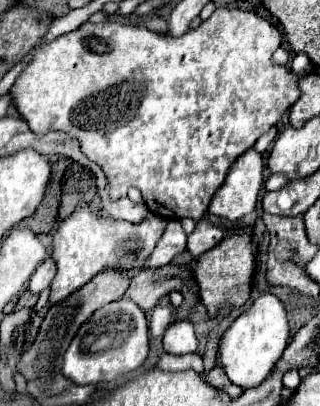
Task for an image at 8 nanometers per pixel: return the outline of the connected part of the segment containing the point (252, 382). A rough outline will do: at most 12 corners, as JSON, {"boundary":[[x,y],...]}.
{"boundary":[[261,294],[223,334],[219,360],[241,388],[267,380],[291,328]]}

